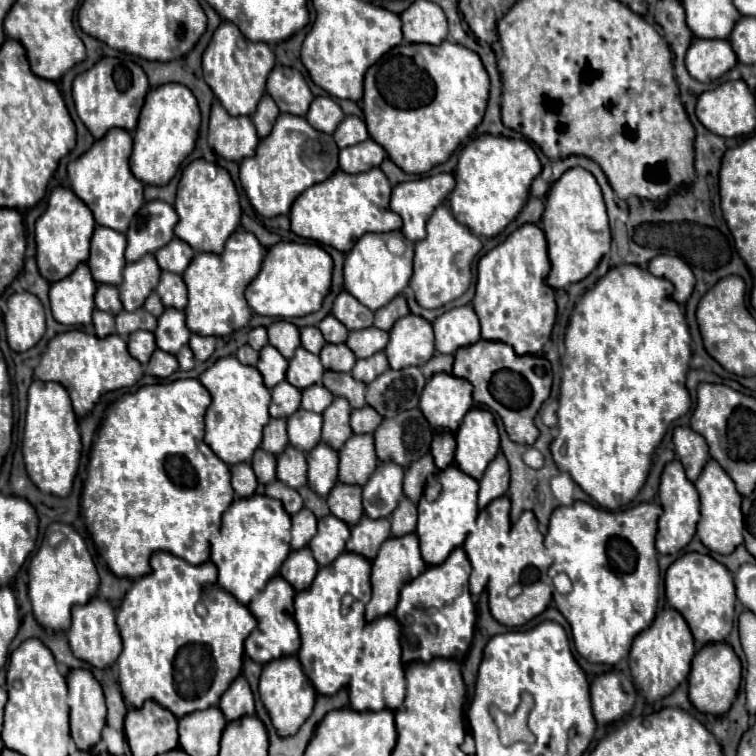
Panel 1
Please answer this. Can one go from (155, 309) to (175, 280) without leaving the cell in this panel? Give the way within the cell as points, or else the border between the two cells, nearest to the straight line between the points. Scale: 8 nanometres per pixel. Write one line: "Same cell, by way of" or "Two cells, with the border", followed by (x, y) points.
Two cells, with the border (155, 290), (159, 294), (159, 297), (161, 298), (161, 301), (163, 302), (163, 305), (166, 308)

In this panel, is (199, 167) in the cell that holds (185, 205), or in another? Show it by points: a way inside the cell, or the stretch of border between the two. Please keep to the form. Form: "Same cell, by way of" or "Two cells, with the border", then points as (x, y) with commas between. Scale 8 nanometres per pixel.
Same cell, by way of (192, 172)

